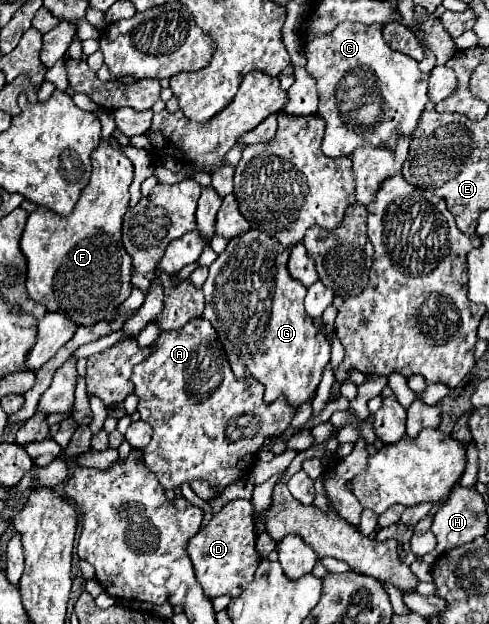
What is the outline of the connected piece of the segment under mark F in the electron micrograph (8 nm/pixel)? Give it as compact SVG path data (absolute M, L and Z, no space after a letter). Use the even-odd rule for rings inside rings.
M100 141L100 149L92 153L92 177L88 189L80 195L72 215L58 217L44 207L30 213L20 239L20 249L28 263L28 299L44 305L50 313L68 317L76 325L94 325L114 317L116 309L132 291L132 257L120 239L132 177L134 167L130 159L122 155L120 145L116 141Z

